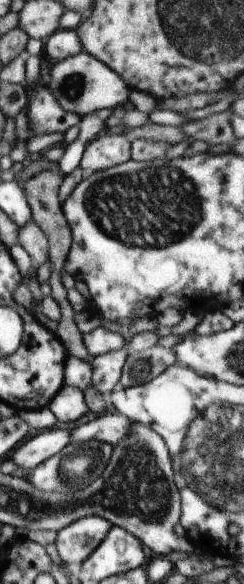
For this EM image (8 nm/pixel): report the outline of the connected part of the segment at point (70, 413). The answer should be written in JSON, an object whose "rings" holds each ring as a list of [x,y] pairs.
{"rings":[[[66,385],[60,391],[56,391],[54,395],[55,397],[48,403],[47,408],[57,421],[70,423],[89,411],[82,391],[76,387]]]}

